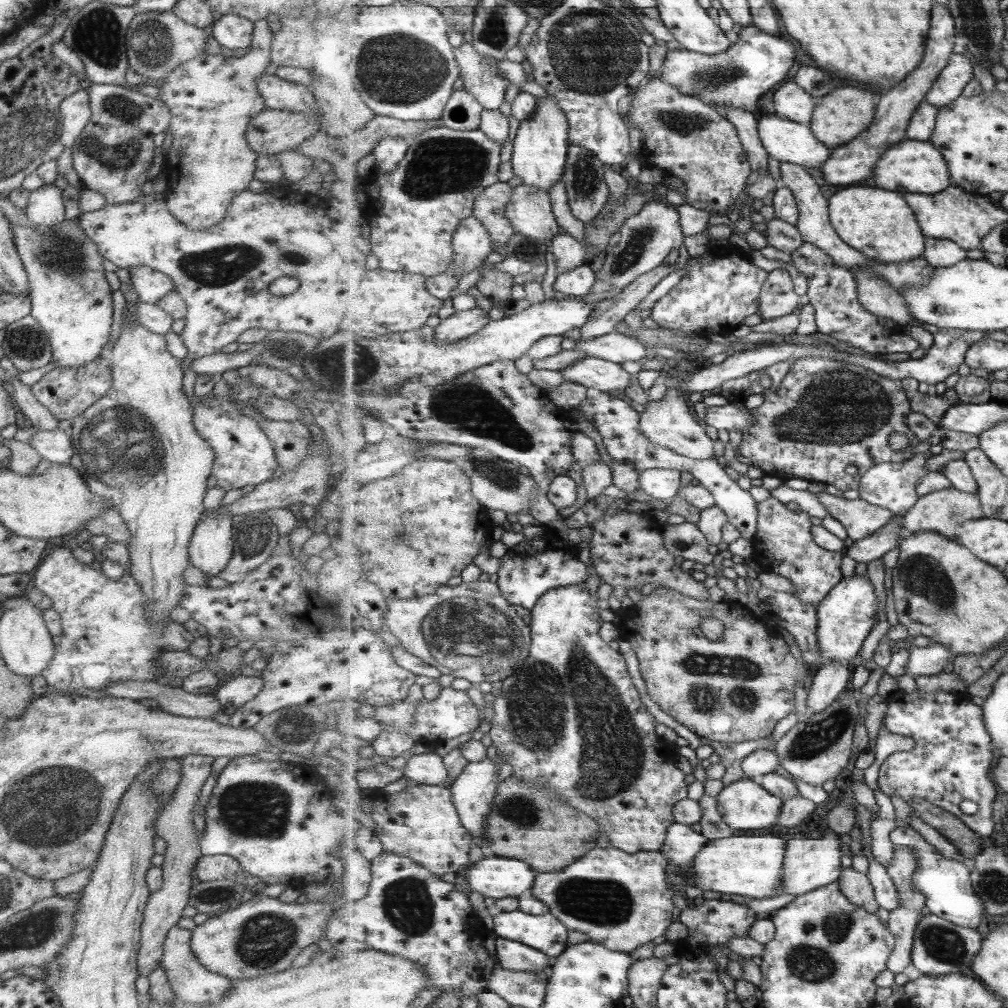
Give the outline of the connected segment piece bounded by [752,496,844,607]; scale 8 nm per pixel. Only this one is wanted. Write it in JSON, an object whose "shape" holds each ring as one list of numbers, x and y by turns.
{"shape":[[771,496,758,506,759,531,754,539,752,558,763,572,775,572,790,579,795,585,795,595,802,602,819,607,830,591,842,582,844,555,822,548,813,533,812,515,801,507,790,510,784,502]]}

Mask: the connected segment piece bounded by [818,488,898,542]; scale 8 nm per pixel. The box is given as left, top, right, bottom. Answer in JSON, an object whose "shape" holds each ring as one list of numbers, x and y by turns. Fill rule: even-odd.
{"shape":[[832,488,818,492,818,498,821,498,822,504,827,506,834,518,844,523,849,530,851,542,864,540,876,534,898,516,887,508,870,504,861,496,858,499,846,499]]}

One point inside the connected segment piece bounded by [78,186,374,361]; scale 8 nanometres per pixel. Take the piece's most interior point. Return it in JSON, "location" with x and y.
{"location":[223,273]}

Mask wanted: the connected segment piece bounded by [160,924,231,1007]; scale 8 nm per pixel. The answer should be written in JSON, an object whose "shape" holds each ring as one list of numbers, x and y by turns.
{"shape":[[174,925,166,935,160,964,167,972,172,990,177,996,176,1000,205,1007,216,1004,231,989,231,979,206,970,206,967,198,962,191,949,191,934,192,931,188,928]]}

